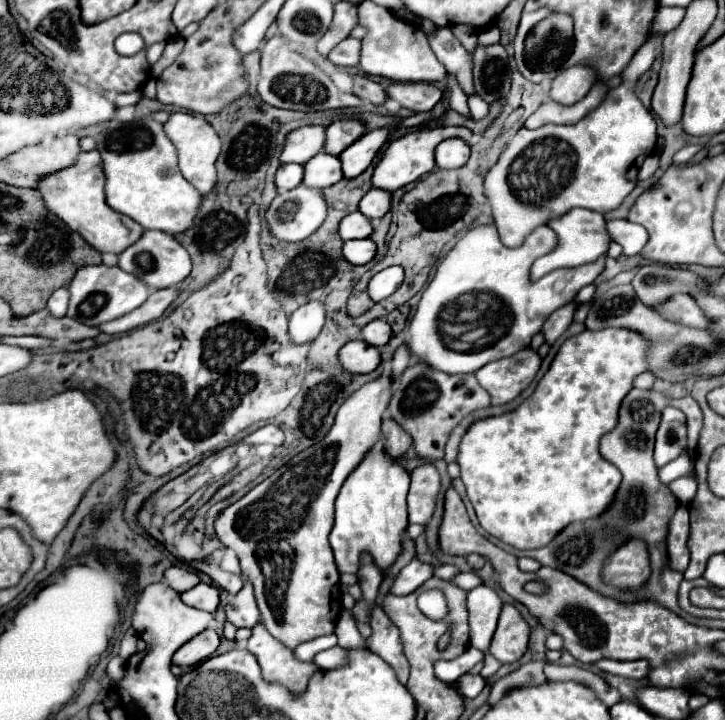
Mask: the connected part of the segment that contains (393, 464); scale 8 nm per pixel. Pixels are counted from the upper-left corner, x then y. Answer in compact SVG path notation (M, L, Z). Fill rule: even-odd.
M381 445L359 463L359 467L343 483L335 503L335 525L331 531L331 547L337 569L357 575L361 555L371 555L373 563L385 573L401 553L401 537L407 527L405 497L409 491L409 473L393 459L383 455Z

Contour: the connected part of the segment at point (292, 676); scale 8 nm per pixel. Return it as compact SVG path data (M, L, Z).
M253 629L253 635L247 641L247 649L259 659L263 677L267 681L277 681L295 693L303 693L303 687L307 687L313 671L319 669L315 663L303 663L295 659L293 651L273 639L267 629Z

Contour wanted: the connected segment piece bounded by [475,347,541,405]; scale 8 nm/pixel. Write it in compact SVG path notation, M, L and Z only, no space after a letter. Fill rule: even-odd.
M529 347L513 357L481 367L475 377L479 385L491 395L491 405L505 405L517 399L535 379L541 357Z

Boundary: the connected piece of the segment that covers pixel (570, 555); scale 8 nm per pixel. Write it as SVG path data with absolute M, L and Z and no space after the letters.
M631 391L623 403L621 403L621 409L619 409L619 425L601 439L601 455L611 461L613 465L617 465L617 469L621 471L623 475L623 481L619 485L619 491L615 495L615 503L609 507L607 513L599 515L599 519L589 519L587 523L571 523L571 527L559 531L559 535L547 545L547 547L541 547L541 549L531 549L531 551L523 551L523 549L515 549L491 535L487 535L487 539L491 539L497 547L501 547L503 551L507 553L513 553L515 557L533 557L537 559L541 565L549 565L549 567L555 567L555 569L561 569L569 575L573 575L575 579L587 583L589 587L595 589L595 585L599 585L599 589L605 587L605 581L601 579L601 565L603 561L615 553L623 543L627 543L627 539L641 539L645 545L647 545L647 551L649 551L649 563L651 563L651 577L647 579L647 583L643 587L639 587L637 595L643 597L643 599L655 599L659 601L663 607L671 609L673 613L677 613L679 617L685 617L687 613L679 607L677 603L677 591L679 591L679 583L683 581L683 573L679 571L673 571L669 567L669 561L667 561L667 553L665 553L665 533L667 533L667 521L669 517L675 513L675 509L679 507L679 501L675 499L675 495L669 491L667 485L663 485L657 477L657 467L653 463L653 443L655 443L655 429L659 425L659 417L661 417L661 411L665 407L673 405L673 399L661 395L659 391Z

